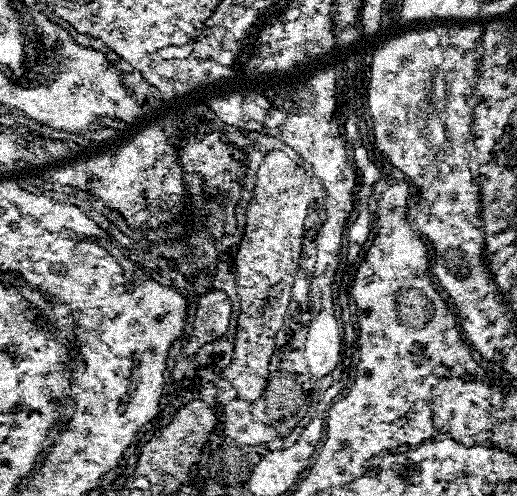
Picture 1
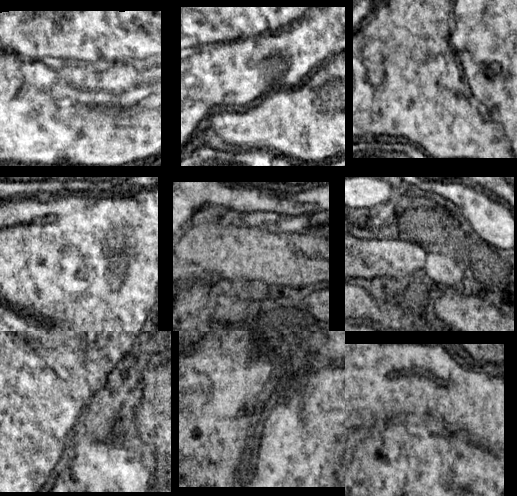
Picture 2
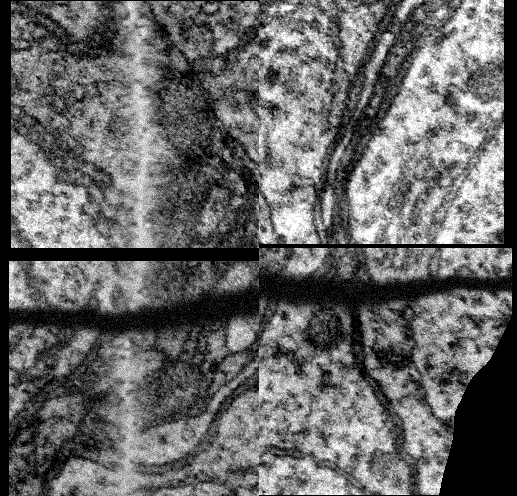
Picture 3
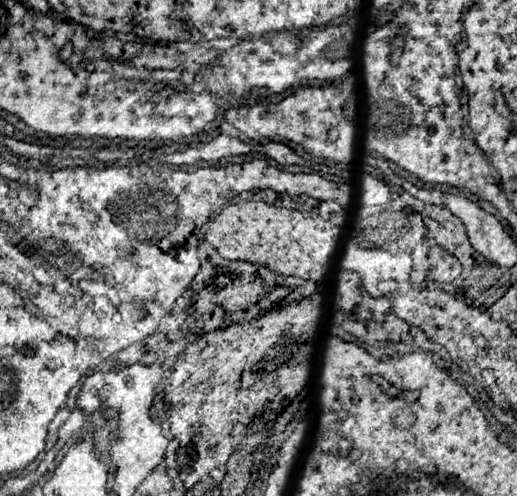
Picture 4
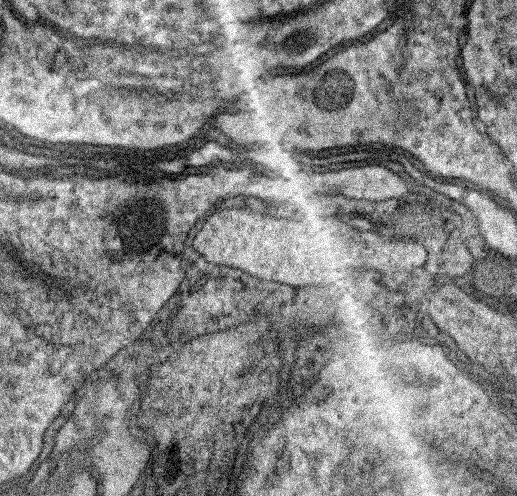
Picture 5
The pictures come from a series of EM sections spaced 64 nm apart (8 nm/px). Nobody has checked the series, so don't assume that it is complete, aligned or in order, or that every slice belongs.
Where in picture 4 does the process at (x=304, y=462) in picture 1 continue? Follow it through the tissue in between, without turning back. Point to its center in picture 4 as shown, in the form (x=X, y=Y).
(x=488, y=235)

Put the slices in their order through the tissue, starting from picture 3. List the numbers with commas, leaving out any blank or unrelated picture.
3, 2, 1, 5, 4

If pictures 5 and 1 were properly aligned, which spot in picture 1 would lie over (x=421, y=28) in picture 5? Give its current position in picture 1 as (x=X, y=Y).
(x=476, y=398)

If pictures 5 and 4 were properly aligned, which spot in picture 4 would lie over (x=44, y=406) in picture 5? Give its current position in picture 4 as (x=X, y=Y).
(x=50, y=398)

